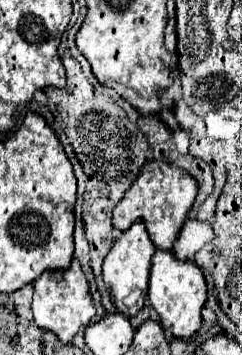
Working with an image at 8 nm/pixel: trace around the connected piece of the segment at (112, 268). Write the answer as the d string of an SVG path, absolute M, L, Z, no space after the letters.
M136 221L126 233L122 233L122 237L112 245L110 253L104 259L102 271L104 271L104 283L106 289L110 293L110 299L116 307L118 313L122 313L124 317L134 317L146 301L146 293L148 293L148 277L150 277L150 267L152 267L152 255L154 255L156 247L152 245L144 223Z

